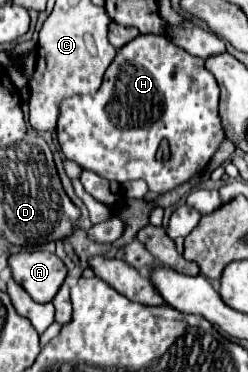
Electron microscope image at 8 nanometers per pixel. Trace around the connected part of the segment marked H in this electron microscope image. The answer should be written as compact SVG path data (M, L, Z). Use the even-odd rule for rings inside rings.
M139 34L117 50L105 72L103 84L95 94L63 100L57 122L57 140L67 160L77 162L83 170L117 182L143 178L151 192L165 194L203 172L225 140L219 118L219 84L201 58L191 56L161 34ZM163 140L169 142L171 154L167 160L157 160L157 148Z

